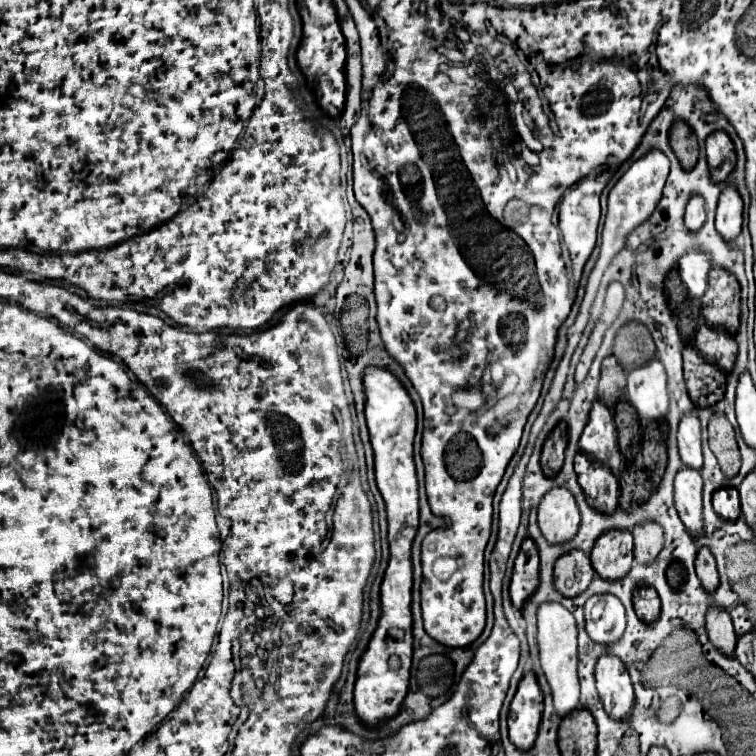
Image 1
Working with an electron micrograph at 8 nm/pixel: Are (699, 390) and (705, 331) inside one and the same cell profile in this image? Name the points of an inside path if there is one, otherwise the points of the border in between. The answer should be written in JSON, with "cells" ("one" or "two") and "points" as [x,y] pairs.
{"cells":"two","points":[[693,345],[707,361],[710,361],[727,375]]}

